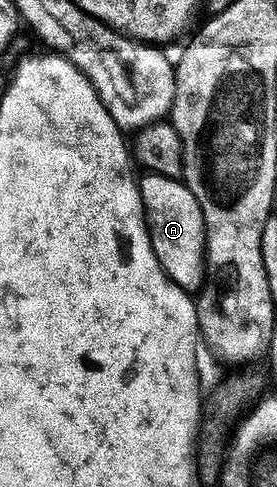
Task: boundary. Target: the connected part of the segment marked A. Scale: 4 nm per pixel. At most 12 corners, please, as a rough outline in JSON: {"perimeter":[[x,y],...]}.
{"perimeter":[[184,179],[139,180],[151,246],[186,292],[205,275],[203,210]]}

